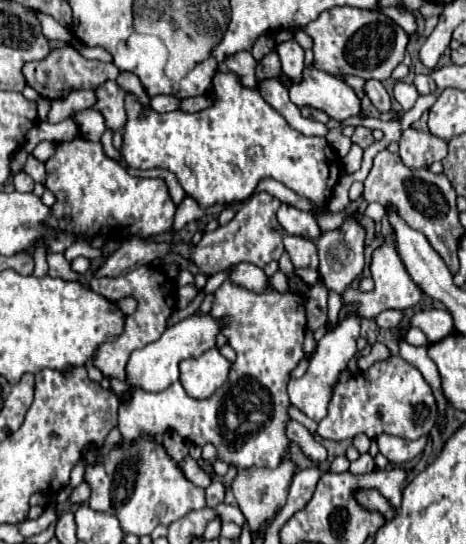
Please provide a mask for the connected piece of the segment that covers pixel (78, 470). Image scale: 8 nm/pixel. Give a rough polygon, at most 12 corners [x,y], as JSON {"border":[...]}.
{"border":[[85,464],[73,467],[67,487],[75,488],[84,480]]}

